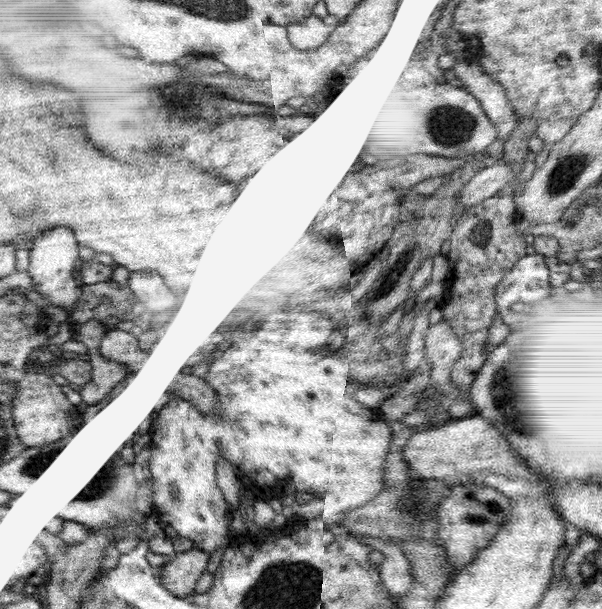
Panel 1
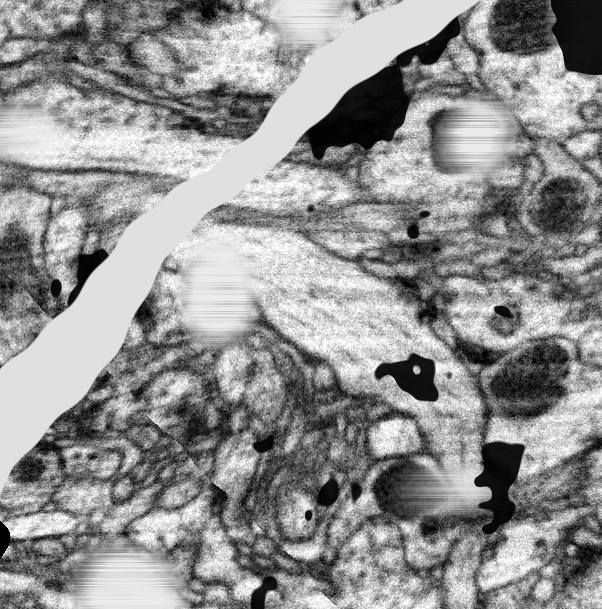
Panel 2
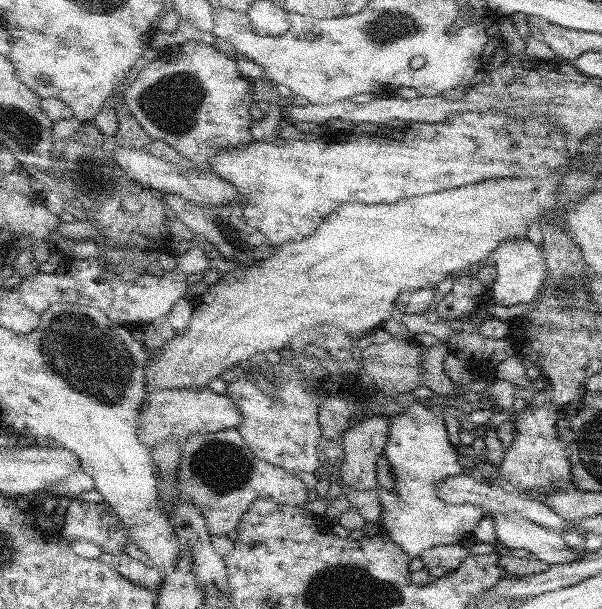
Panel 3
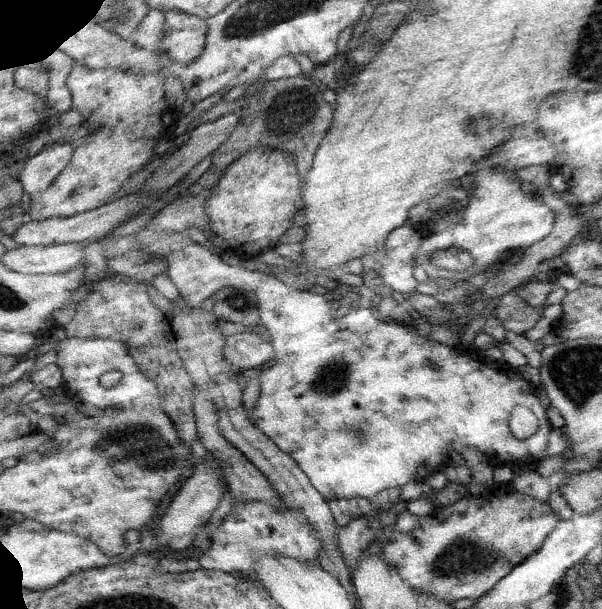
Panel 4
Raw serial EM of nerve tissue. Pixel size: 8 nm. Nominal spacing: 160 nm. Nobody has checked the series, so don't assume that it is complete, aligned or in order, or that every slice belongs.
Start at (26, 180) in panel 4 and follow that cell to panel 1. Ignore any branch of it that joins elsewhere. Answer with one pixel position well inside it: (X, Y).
(490, 96)

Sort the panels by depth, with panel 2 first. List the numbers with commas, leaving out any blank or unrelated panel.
2, 3, 1, 4

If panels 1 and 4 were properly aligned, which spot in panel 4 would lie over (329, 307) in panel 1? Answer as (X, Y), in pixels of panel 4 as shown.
(278, 315)

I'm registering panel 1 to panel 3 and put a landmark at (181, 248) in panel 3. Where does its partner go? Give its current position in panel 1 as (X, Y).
(444, 271)

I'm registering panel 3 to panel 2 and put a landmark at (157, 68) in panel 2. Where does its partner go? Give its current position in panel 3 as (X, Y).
(454, 67)

